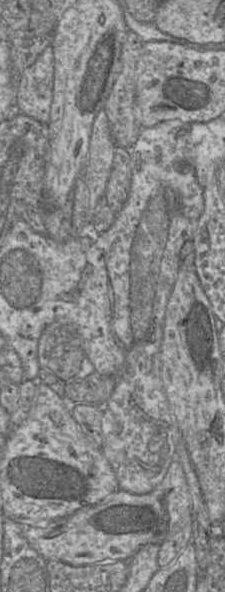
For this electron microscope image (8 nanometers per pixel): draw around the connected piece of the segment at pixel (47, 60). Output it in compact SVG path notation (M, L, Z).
M52 44L19 78L17 105L20 112L48 124L53 101L55 58Z

